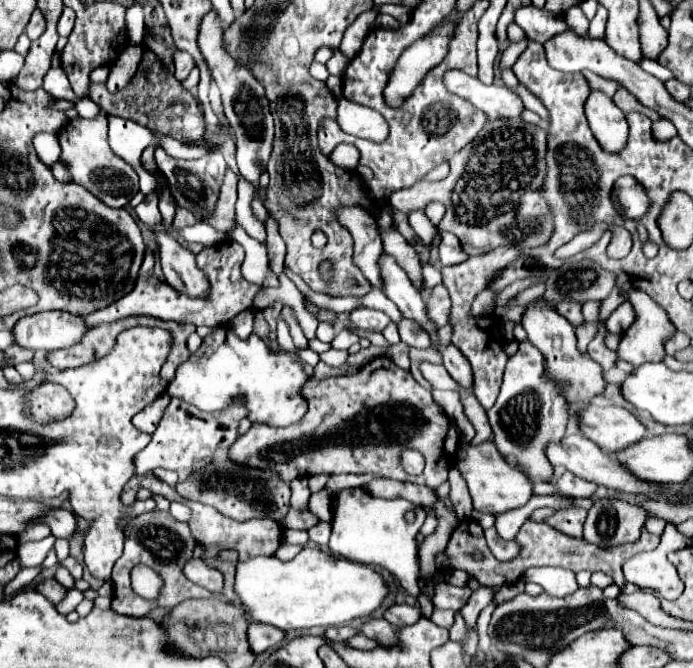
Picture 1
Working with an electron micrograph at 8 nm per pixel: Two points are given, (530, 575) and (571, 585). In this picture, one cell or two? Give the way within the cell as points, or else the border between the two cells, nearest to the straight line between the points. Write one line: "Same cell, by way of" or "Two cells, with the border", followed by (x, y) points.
Same cell, by way of (551, 579)

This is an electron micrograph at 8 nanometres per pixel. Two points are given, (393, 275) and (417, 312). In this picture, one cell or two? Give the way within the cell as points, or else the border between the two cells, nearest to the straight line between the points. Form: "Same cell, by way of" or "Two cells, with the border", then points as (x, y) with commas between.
Same cell, by way of (405, 293)

